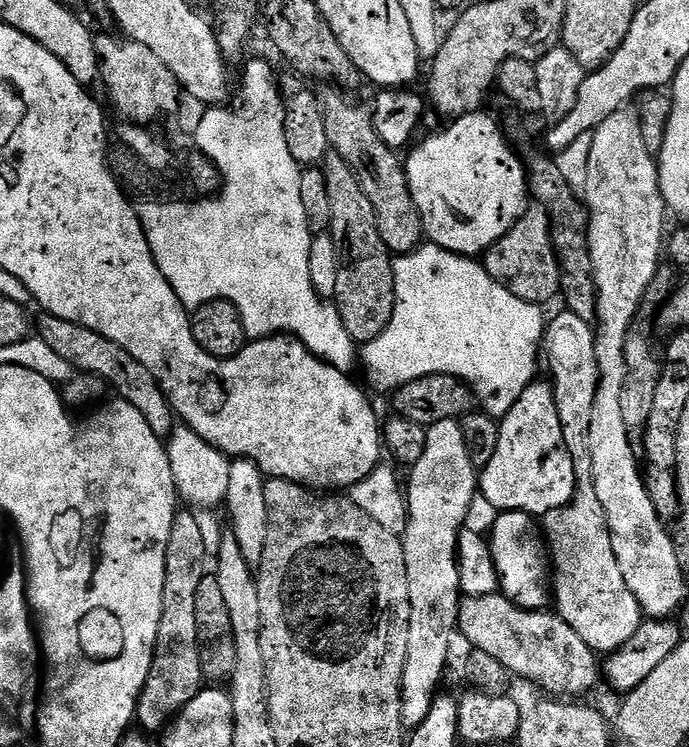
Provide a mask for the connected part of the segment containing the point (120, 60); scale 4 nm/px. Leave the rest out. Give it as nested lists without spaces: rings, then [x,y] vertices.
[[[123,35],[96,36],[96,52],[100,56],[100,80],[112,99],[112,104],[124,115],[130,124],[155,125],[155,120],[163,112],[175,113],[181,107],[182,89],[180,83],[170,74],[170,66],[162,62],[142,42],[129,40]]]

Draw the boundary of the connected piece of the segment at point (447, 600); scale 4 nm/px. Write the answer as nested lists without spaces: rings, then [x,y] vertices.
[[[447,420],[446,422],[434,422],[427,425],[428,433],[426,434],[426,450],[422,452],[422,458],[418,458],[416,464],[411,465],[412,472],[406,476],[406,495],[408,497],[408,521],[406,522],[406,530],[402,533],[404,541],[404,557],[406,558],[406,578],[410,586],[410,646],[406,646],[406,670],[402,678],[402,718],[404,719],[405,729],[411,730],[417,728],[422,722],[426,722],[426,714],[430,714],[432,709],[432,701],[438,695],[436,687],[440,684],[440,675],[444,672],[444,667],[448,664],[448,647],[452,644],[452,635],[455,637],[458,632],[460,622],[460,602],[462,593],[460,590],[460,579],[458,578],[458,558],[456,551],[458,550],[458,538],[460,533],[465,531],[464,523],[466,522],[466,510],[470,510],[470,502],[474,502],[474,498],[478,494],[478,469],[470,462],[470,450],[466,448],[466,434],[462,434],[462,426],[460,420]]]

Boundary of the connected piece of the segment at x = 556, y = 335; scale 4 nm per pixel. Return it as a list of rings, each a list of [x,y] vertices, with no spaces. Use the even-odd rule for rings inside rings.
[[[561,310],[553,320],[551,317],[547,321],[542,348],[552,371],[551,389],[556,396],[556,413],[562,418],[562,438],[570,450],[572,468],[576,472],[570,503],[565,508],[550,508],[542,518],[542,535],[554,569],[554,608],[593,652],[616,652],[634,638],[642,623],[642,613],[638,598],[630,594],[630,586],[626,586],[626,578],[622,578],[618,558],[614,558],[606,514],[602,502],[598,502],[598,490],[594,490],[590,417],[600,377],[596,333],[593,325],[582,321],[577,314]]]

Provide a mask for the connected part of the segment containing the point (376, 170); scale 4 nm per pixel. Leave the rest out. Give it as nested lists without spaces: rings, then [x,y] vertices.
[[[332,86],[319,89],[318,99],[326,126],[328,147],[335,155],[341,156],[350,170],[354,170],[358,186],[362,186],[366,198],[370,198],[370,206],[374,206],[378,234],[382,234],[382,242],[386,242],[388,251],[396,256],[405,256],[407,252],[419,248],[425,239],[422,218],[410,194],[405,161],[396,157],[399,156],[397,149],[386,146],[386,142],[378,138],[376,127],[372,125],[371,111],[355,104],[348,96],[351,95]]]

